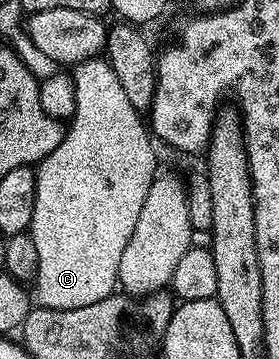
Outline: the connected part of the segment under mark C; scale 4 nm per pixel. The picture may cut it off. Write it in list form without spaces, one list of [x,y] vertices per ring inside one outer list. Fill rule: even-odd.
[[[108,58],[85,59],[72,68],[71,78],[75,85],[75,113],[61,144],[36,168],[37,192],[31,228],[35,250],[39,253],[35,299],[40,306],[56,311],[95,305],[114,294],[118,286],[119,257],[123,257],[123,249],[127,249],[127,241],[135,233],[139,209],[143,209],[147,189],[158,170],[154,140],[142,116],[127,101]]]

